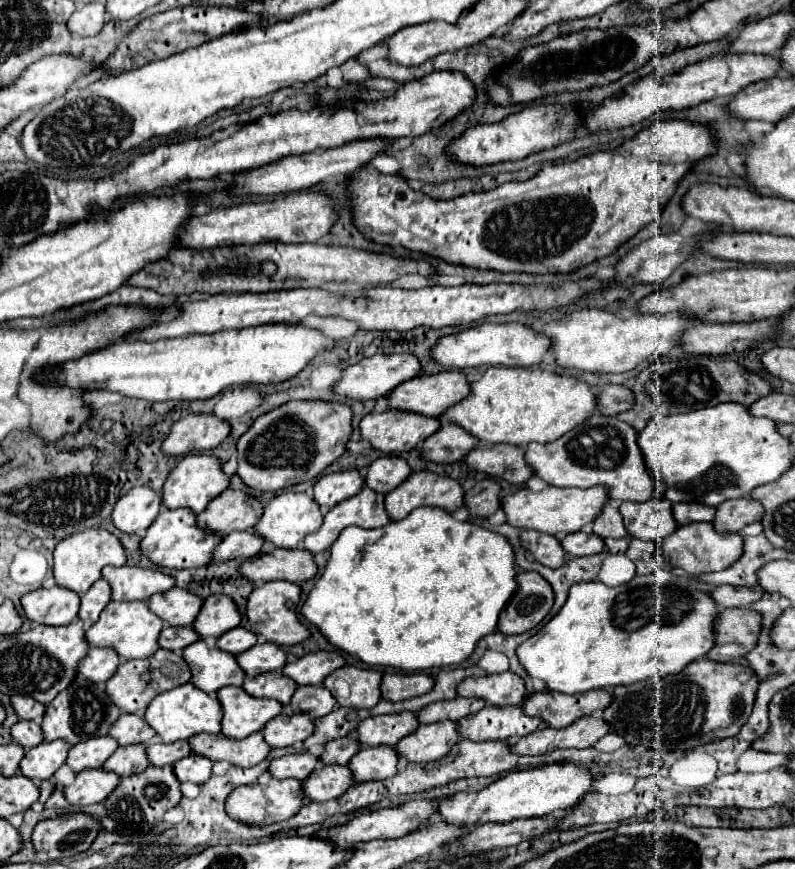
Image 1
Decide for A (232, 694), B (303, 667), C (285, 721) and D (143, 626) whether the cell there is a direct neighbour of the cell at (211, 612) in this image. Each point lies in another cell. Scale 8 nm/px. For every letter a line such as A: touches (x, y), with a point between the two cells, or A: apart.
A: apart
B: apart
C: apart
D: apart

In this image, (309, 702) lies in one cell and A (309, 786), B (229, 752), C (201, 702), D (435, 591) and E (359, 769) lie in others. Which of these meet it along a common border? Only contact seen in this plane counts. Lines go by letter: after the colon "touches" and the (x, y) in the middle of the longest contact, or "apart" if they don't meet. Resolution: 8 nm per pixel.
A: apart
B: apart
C: apart
D: apart
E: apart

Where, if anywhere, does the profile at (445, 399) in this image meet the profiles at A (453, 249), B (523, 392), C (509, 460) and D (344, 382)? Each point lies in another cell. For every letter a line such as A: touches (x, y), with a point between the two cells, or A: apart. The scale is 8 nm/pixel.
A: apart
B: touches (457, 401)
C: apart
D: touches (402, 382)

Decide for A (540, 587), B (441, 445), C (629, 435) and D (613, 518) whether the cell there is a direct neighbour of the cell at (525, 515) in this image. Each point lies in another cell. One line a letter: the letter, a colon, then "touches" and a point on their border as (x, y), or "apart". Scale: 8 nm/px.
A: apart
B: apart
C: touches (583, 488)
D: touches (599, 512)

